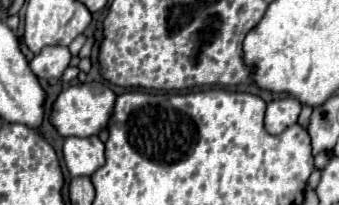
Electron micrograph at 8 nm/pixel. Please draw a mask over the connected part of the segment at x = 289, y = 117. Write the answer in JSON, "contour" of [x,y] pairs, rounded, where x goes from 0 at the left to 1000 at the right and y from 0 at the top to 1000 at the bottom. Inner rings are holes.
{"contour":[[[844,473],[844,483],[791,502],[785,580],[779,580],[785,639],[796,659],[826,659],[838,629],[850,629],[855,610],[867,610],[879,590],[885,541],[891,541],[891,502],[867,473]]]}

